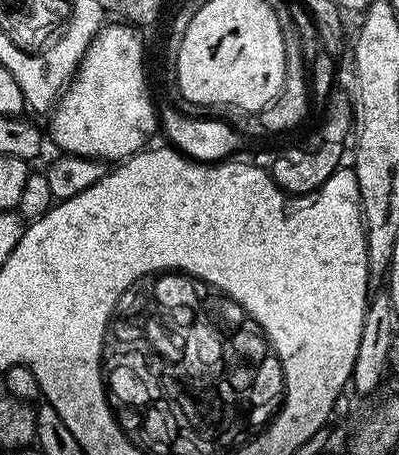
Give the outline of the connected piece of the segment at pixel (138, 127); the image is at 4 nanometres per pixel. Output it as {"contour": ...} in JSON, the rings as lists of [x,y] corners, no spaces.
{"contour":[[[104,24],[96,33],[79,70],[54,106],[51,137],[64,154],[119,163],[140,152],[155,129],[157,133],[157,105],[155,109],[147,94],[147,73],[143,70],[143,41],[130,24],[118,24]]]}

